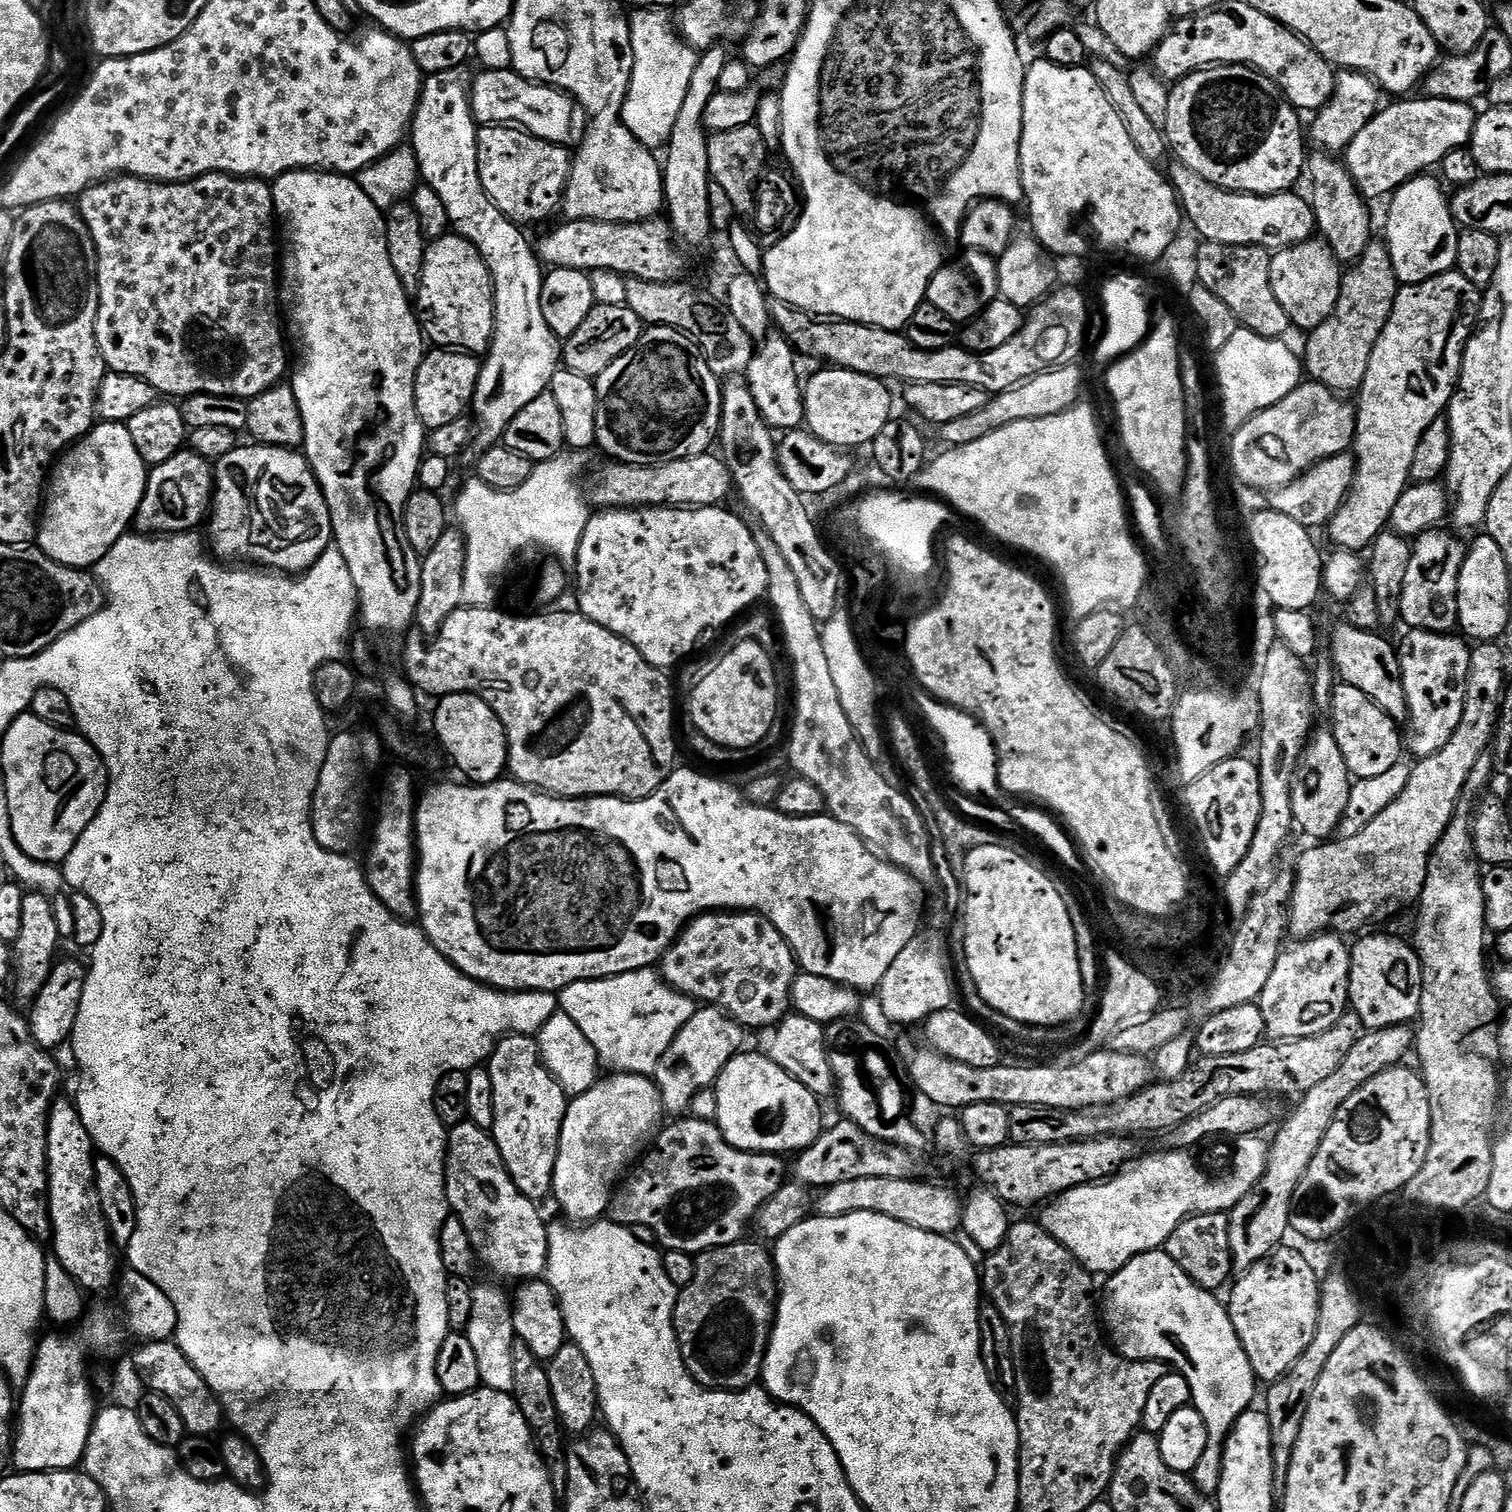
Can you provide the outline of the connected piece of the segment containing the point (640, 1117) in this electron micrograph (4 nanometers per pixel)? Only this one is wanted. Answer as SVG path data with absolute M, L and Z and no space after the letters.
M629 1072L605 1075L590 1090L586 1090L586 1094L575 1097L569 1103L568 1113L562 1122L552 1179L552 1196L569 1216L569 1221L584 1226L601 1219L609 1211L614 1189L621 1183L625 1173L637 1163L641 1153L653 1143L662 1124L660 1116L664 1115L664 1104L660 1100L660 1091L656 1089L655 1079Z

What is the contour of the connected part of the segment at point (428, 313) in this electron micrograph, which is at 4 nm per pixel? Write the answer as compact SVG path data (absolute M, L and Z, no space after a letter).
M449 234L427 245L420 275L420 289L414 293L414 308L421 329L437 349L487 353L494 334L492 275L482 254L468 240Z

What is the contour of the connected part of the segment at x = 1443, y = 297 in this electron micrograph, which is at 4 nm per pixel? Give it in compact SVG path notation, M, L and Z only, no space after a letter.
M1455 270L1438 274L1426 282L1405 284L1397 291L1394 298L1394 310L1390 310L1390 318L1382 330L1378 342L1374 342L1374 350L1370 354L1370 366L1366 366L1366 378L1359 386L1358 397L1360 396L1360 401L1355 401L1354 404L1356 410L1356 426L1354 429L1355 472L1352 478L1352 485L1348 490L1348 496L1345 497L1332 520L1328 521L1326 525L1326 533L1328 532L1329 538L1336 543L1333 545L1337 549L1359 553L1361 551L1360 548L1367 549L1372 541L1375 540L1376 535L1389 527L1391 511L1394 510L1394 506L1398 503L1398 498L1402 496L1405 488L1410 484L1410 466L1414 466L1414 453L1418 442L1422 438L1422 434L1426 434L1429 426L1445 415L1448 404L1452 400L1452 395L1456 393L1456 384L1460 380L1460 367L1464 357L1464 348L1468 345L1468 340L1472 337L1472 333L1478 323L1481 299L1481 289L1474 287L1470 282L1466 282L1466 278L1462 278L1462 274Z

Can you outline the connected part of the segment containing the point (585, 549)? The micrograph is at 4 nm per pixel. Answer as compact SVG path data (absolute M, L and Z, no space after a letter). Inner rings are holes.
M609 508L589 515L574 565L575 607L590 622L598 622L598 626L606 626L606 630L630 642L655 668L672 670L683 656L695 650L704 632L730 623L735 616L743 617L751 604L767 597L766 562L758 554L753 529L726 509Z

